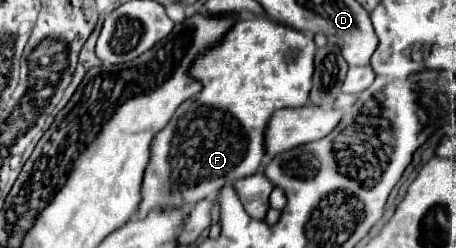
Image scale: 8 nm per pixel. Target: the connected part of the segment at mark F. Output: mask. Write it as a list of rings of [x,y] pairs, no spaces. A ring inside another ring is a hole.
[[[269,18],[237,20],[227,32],[227,38],[223,38],[217,48],[201,56],[191,68],[191,76],[203,82],[203,90],[197,96],[185,100],[169,120],[167,128],[155,138],[155,144],[151,148],[153,158],[143,182],[139,216],[143,216],[143,212],[149,212],[151,208],[195,204],[215,194],[225,184],[253,176],[265,158],[267,120],[271,120],[271,116],[279,108],[295,108],[309,102],[313,84],[313,58],[315,42],[303,32],[277,24]]]

